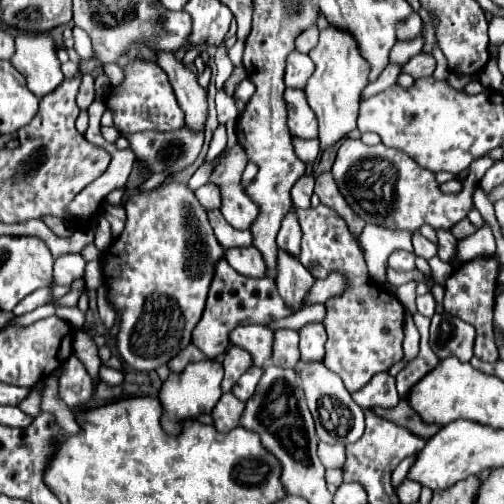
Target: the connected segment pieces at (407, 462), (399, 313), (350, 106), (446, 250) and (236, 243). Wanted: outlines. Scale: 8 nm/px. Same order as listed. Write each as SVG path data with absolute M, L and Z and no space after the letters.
M415 456L405 458L405 460L395 468L395 472L393 472L393 492L397 492L397 488L399 488L399 486L401 486L401 482L405 480L407 470L409 470L409 468L411 468L411 464L413 464L413 458L415 458Z
M319 204L309 210L297 210L297 214L303 230L299 262L313 274L313 278L327 278L331 272L339 272L347 280L345 290L325 302L325 366L341 376L349 392L357 392L361 386L367 386L375 374L387 372L403 358L399 330L403 340L405 308L391 290L387 290L383 284L373 284L357 236L349 232L345 220L335 210Z
M325 28L319 34L319 44L309 52L309 58L315 64L315 72L305 86L305 94L319 124L321 150L327 150L357 128L359 100L361 90L367 86L369 64L361 58L353 36L337 28Z
M438 230L437 256L444 262L450 263L456 254L457 239L449 231Z
M219 210L207 212L209 222L215 230L215 236L223 248L239 248L239 246L253 246L253 234L251 230L235 230L225 222L225 218L219 214Z

